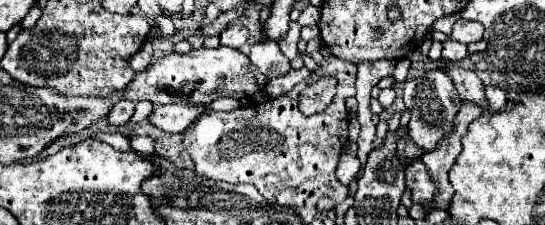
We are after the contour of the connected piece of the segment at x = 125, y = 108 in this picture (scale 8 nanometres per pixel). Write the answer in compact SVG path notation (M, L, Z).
M123 98L123 100L119 100L119 102L113 106L113 110L109 112L109 124L115 124L115 126L125 124L125 122L133 116L133 112L135 112L135 102Z

